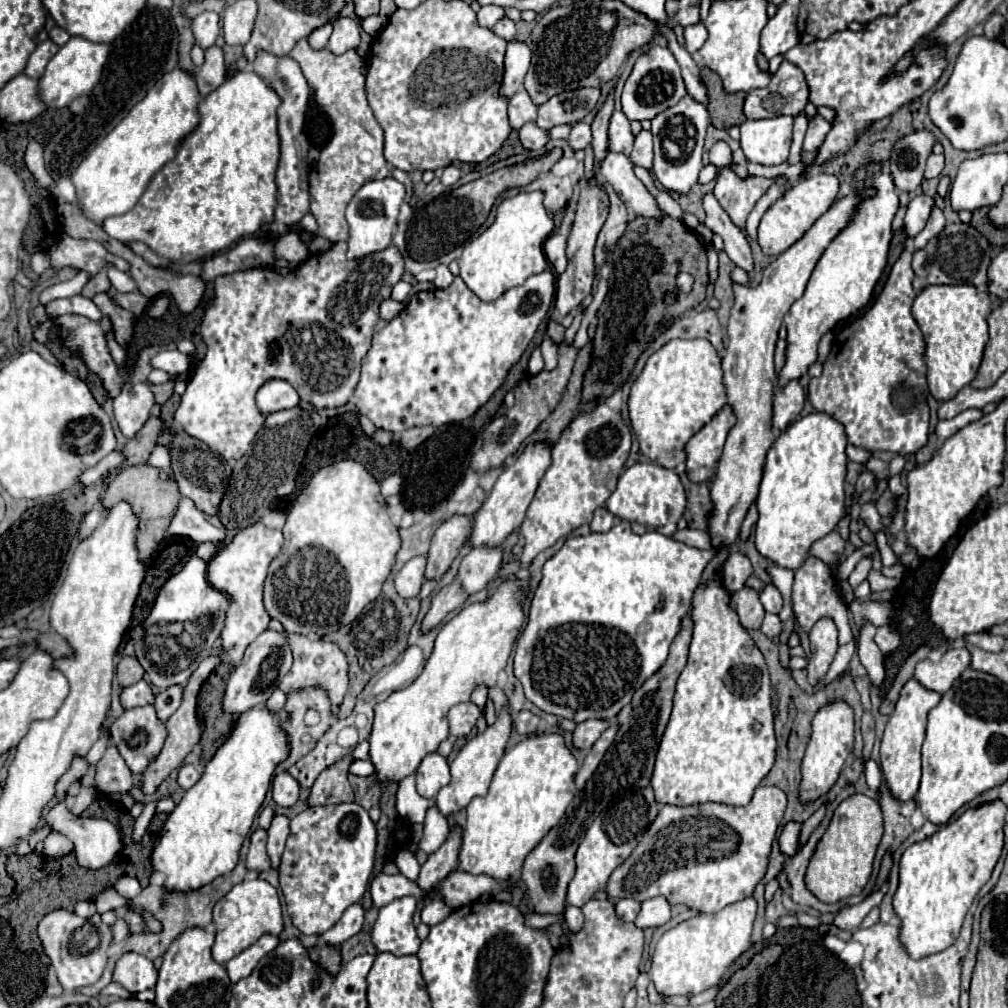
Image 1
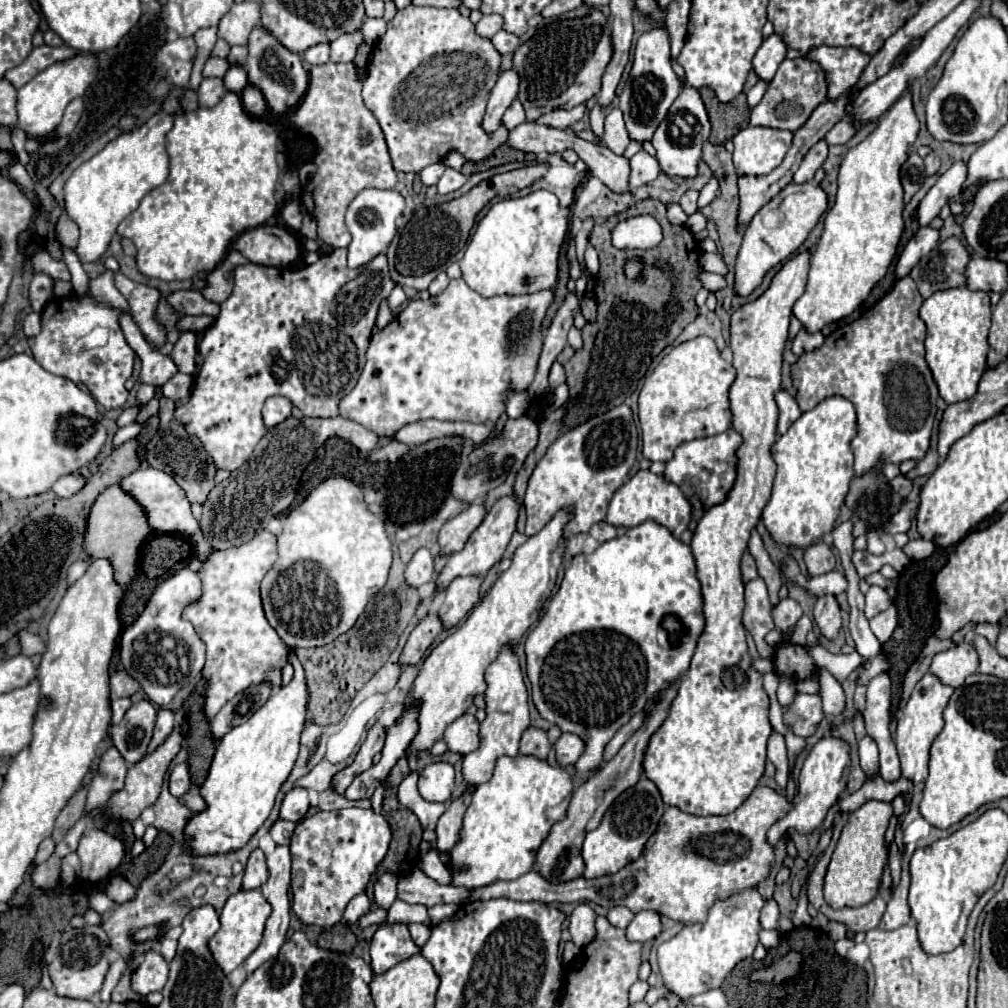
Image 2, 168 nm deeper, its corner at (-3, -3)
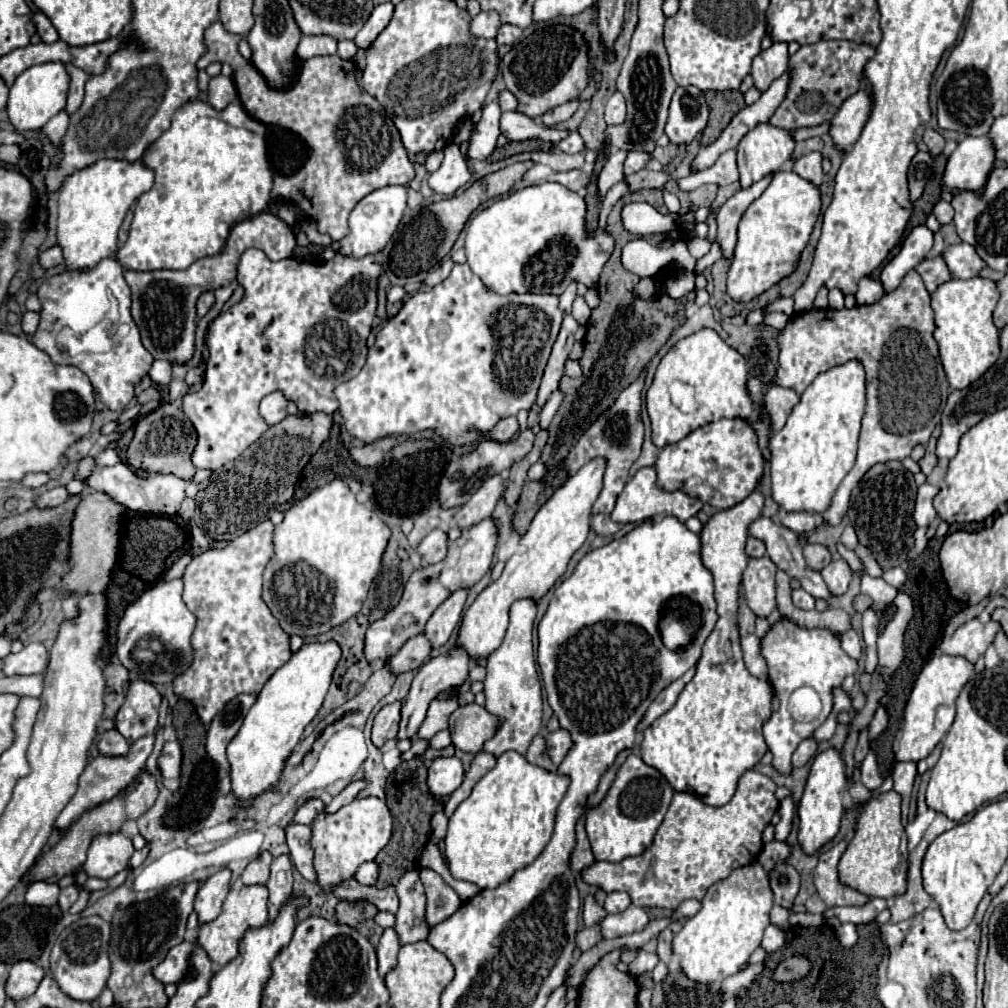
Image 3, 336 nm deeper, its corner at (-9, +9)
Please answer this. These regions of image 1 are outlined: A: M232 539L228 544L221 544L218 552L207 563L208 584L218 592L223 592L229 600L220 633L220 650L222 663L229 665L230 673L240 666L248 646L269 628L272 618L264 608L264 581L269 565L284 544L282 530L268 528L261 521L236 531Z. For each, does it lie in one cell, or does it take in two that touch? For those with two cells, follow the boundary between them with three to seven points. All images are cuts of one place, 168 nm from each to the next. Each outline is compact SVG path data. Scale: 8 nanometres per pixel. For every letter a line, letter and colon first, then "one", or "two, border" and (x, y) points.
A: one

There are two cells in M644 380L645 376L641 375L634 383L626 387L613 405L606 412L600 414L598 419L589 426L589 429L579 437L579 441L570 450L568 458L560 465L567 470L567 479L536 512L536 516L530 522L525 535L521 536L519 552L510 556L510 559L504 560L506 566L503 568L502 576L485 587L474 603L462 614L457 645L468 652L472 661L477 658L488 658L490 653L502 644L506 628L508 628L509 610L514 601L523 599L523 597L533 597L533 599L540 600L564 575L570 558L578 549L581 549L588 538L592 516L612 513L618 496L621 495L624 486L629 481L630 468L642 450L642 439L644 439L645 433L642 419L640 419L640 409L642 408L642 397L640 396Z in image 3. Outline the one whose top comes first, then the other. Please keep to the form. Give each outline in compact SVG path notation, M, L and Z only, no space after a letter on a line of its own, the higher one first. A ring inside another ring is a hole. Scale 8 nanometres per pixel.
M641 375L626 387L614 401L609 409L600 414L598 419L589 426L579 441L574 444L570 450L568 458L562 461L563 469L567 470L568 476L574 475L582 465L588 463L593 457L604 457L607 462L606 472L603 478L603 489L594 502L592 513L611 514L618 496L624 490L624 486L629 481L629 471L632 464L640 456L642 450L642 439L644 439L644 425L642 425L641 408L642 408L642 389L645 383L645 376Z
M593 457L588 463L582 465L582 468L578 469L574 475L567 476L565 482L536 512L536 516L530 522L525 535L521 536L519 552L510 556L510 559L504 560L506 566L503 568L502 576L485 587L474 603L462 614L457 645L468 652L472 661L477 660L477 658L488 658L490 653L502 644L506 628L508 628L509 610L514 601L523 599L523 597L533 597L533 599L540 600L564 575L570 558L578 549L581 549L588 538L593 516L592 509L596 498L603 489L606 466L607 462L604 457Z

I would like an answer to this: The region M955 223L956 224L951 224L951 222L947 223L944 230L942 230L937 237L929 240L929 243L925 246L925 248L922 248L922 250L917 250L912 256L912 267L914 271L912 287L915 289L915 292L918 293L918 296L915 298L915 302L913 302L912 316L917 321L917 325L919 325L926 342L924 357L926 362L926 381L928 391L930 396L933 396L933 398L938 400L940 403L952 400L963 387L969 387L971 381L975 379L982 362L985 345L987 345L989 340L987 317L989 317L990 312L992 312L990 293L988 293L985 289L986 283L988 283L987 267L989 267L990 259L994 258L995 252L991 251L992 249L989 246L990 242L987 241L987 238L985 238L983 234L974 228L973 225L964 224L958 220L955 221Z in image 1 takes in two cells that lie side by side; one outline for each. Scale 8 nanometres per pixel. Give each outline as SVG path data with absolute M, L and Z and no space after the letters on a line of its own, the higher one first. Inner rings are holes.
M955 221L956 224L947 223L946 227L937 237L929 240L922 250L913 254L912 267L914 280L912 287L920 293L926 286L931 285L957 285L969 284L984 291L986 289L987 267L995 252L991 251L990 242L973 225Z
M969 284L926 286L915 298L912 316L926 342L927 387L930 396L940 403L952 400L975 379L989 340L987 317L990 312L990 293Z

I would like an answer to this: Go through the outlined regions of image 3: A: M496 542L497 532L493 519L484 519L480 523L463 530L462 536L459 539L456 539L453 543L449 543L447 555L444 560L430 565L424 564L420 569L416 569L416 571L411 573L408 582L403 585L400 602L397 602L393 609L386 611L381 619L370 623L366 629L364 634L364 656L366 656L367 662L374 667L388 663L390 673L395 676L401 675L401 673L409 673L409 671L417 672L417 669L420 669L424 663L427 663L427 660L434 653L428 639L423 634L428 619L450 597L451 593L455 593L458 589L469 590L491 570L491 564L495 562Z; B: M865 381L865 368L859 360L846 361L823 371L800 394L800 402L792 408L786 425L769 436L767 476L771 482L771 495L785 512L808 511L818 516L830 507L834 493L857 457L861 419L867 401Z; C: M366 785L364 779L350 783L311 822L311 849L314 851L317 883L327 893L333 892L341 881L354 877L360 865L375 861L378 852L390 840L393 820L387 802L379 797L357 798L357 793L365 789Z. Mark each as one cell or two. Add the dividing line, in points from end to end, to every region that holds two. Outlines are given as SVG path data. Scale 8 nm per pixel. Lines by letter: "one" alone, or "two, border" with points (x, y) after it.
A: two, border (422, 632), (420, 631), (412, 636), (389, 659), (388, 663)
B: one
C: two, border (356, 798), (353, 798), (333, 813), (323, 812)

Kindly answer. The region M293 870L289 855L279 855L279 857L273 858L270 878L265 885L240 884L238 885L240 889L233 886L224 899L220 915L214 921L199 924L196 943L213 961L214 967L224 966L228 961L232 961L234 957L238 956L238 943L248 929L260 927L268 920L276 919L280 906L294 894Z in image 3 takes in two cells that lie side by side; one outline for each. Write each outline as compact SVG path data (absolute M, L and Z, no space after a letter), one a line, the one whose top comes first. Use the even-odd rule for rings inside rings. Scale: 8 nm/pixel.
M279 855L279 857L273 858L270 878L265 883L265 887L269 891L267 903L269 920L276 919L280 906L294 894L293 870L292 860L289 855Z
M238 885L240 889L233 886L224 899L222 912L214 919L206 923L199 924L196 943L204 949L209 959L213 961L214 967L218 968L226 965L238 956L238 943L248 929L260 927L269 920L268 898L269 891L265 885Z

